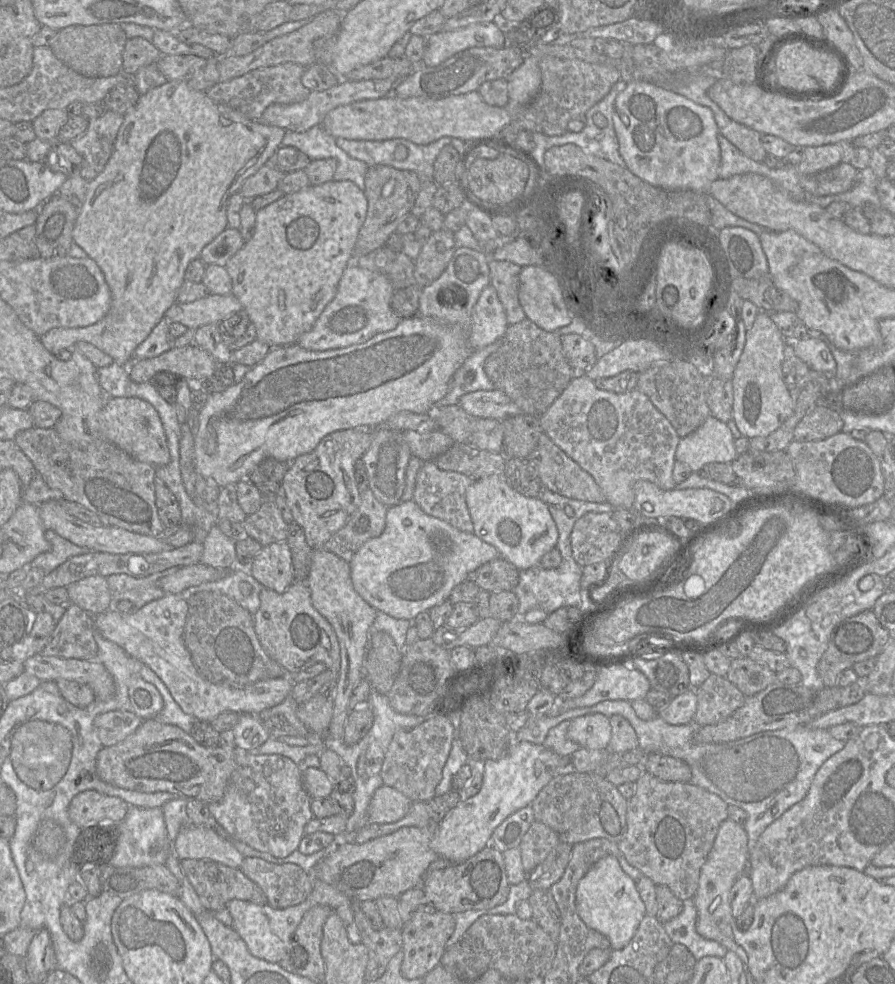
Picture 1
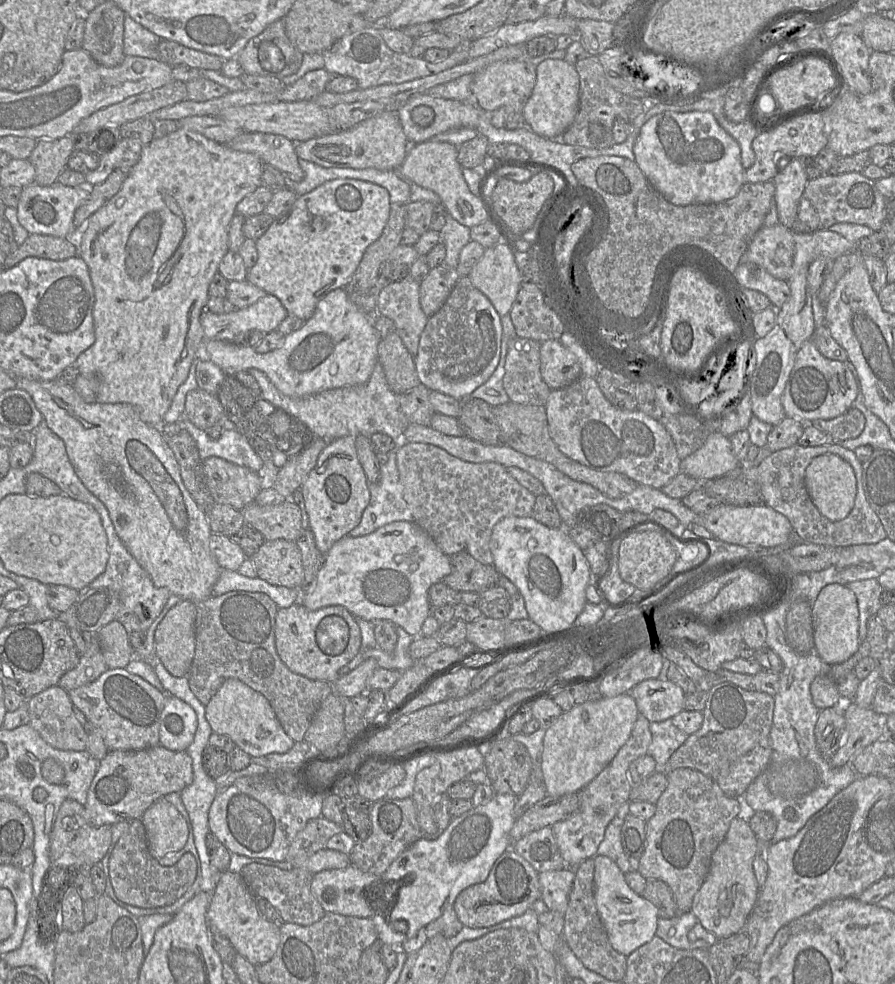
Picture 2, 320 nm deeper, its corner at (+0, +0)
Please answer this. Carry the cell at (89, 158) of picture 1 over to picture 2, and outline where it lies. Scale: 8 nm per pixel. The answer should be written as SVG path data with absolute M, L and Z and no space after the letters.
M121 139L112 151L99 157L95 170L84 175L86 186L89 188L103 183L115 169L128 172L139 161L143 146L136 139Z

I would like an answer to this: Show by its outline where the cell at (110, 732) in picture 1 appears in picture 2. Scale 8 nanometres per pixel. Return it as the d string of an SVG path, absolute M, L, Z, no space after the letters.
M58 685L51 686L27 700L30 725L53 748L68 751L87 750L85 729L73 712L73 703L68 692Z

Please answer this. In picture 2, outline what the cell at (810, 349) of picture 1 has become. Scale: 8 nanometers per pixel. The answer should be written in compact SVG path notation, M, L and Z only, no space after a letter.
M811 340L805 341L796 354L794 367L782 393L786 417L806 424L817 419L832 419L852 407L856 397L856 382L846 364L824 357Z

